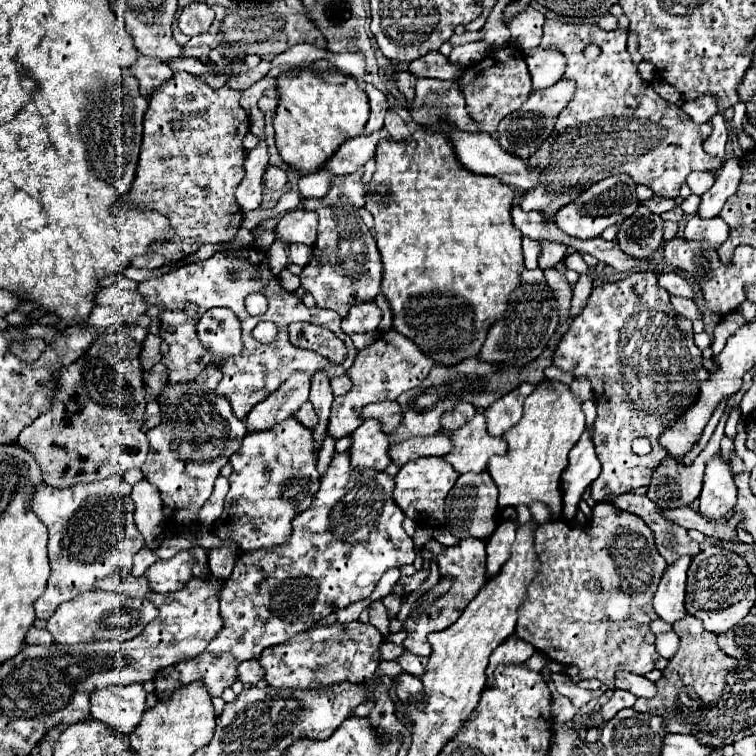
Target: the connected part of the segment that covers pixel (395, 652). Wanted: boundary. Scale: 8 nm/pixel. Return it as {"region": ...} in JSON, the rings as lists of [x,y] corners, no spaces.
{"region":[[[391,641],[381,643],[381,659],[383,661],[395,661],[403,651],[405,651],[403,647],[395,647]]]}

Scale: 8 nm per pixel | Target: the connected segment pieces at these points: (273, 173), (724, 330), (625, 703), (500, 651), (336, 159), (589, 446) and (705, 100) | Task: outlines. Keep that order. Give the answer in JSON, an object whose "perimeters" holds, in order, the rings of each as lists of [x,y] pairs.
{"perimeters":[[[[267,167],[265,171],[265,187],[269,189],[283,189],[287,183],[287,173],[279,167]]],[[[735,311],[735,313],[725,315],[725,317],[717,323],[717,327],[715,327],[715,331],[713,331],[713,345],[711,345],[713,353],[715,353],[715,355],[721,353],[721,349],[725,347],[725,341],[727,341],[739,327],[743,327],[745,323],[747,323],[747,321],[745,321],[745,317],[741,315],[741,311]]],[[[615,689],[613,697],[611,697],[605,705],[601,705],[601,707],[589,717],[587,725],[589,725],[589,727],[601,727],[601,725],[607,723],[609,719],[613,719],[621,709],[629,709],[629,707],[633,707],[635,701],[637,701],[637,697],[635,697],[633,693]]],[[[513,633],[511,637],[507,637],[507,639],[491,653],[489,667],[487,667],[487,681],[491,683],[493,671],[495,671],[495,667],[497,667],[499,663],[519,665],[519,663],[525,663],[533,653],[535,653],[535,647],[531,647],[531,643],[519,639],[519,637]]],[[[381,129],[381,131],[375,131],[375,135],[359,135],[359,137],[347,139],[323,167],[327,171],[331,171],[333,175],[353,173],[375,155],[377,143],[387,137],[389,137],[389,133],[385,129]]],[[[585,431],[581,435],[581,441],[571,449],[569,465],[563,471],[563,479],[559,485],[563,493],[563,507],[561,507],[559,519],[571,521],[577,515],[581,495],[599,477],[599,471],[601,471],[601,465],[595,455],[595,445],[589,439],[589,433]]],[[[699,97],[695,101],[685,101],[681,105],[681,109],[693,119],[693,123],[701,125],[705,121],[711,119],[711,115],[717,113],[717,107],[715,107],[715,99],[711,97]]]]}

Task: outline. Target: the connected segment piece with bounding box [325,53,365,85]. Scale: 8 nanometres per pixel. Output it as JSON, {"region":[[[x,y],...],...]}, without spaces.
{"region":[[[329,53],[325,57],[325,61],[333,63],[337,69],[345,71],[345,73],[351,73],[361,85],[365,85],[363,81],[363,71],[365,71],[365,63],[363,63],[363,57],[361,53],[351,53],[351,55],[335,55],[335,53]]]}

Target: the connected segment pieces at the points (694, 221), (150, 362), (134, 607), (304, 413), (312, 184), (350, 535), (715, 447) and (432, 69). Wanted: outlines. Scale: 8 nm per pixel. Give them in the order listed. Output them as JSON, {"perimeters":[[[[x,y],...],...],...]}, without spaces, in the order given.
{"perimeters":[[[[691,217],[685,227],[683,237],[687,241],[707,241],[717,251],[727,239],[727,235],[729,235],[729,227],[721,217],[715,217],[715,219]]],[[[151,333],[147,335],[147,339],[144,342],[144,348],[141,352],[140,359],[143,371],[152,368],[161,360],[161,354],[159,352],[161,343],[162,339],[159,337],[159,335],[154,335]]],[[[87,591],[77,595],[71,601],[61,603],[55,615],[47,621],[47,631],[55,637],[57,643],[91,643],[91,641],[129,641],[137,637],[155,617],[157,609],[149,599],[133,599],[127,595],[111,593],[111,591]]],[[[303,403],[303,407],[299,407],[295,413],[293,413],[295,419],[299,419],[299,423],[303,423],[303,427],[313,427],[315,425],[315,411],[311,407],[311,403]]],[[[319,169],[317,173],[309,173],[309,175],[303,175],[299,179],[299,193],[303,197],[323,197],[327,193],[327,187],[329,187],[329,181],[331,181],[331,173]]],[[[335,453],[325,477],[321,479],[321,487],[315,493],[311,507],[303,511],[299,519],[295,519],[291,541],[283,547],[275,547],[275,551],[253,551],[239,557],[219,597],[221,617],[225,623],[223,629],[203,653],[199,653],[197,657],[181,659],[173,667],[165,667],[153,677],[157,697],[169,699],[179,685],[189,685],[193,681],[201,681],[211,697],[221,697],[223,689],[231,687],[237,681],[239,663],[247,659],[259,659],[263,649],[283,643],[297,633],[309,631],[329,613],[335,613],[355,601],[367,599],[387,569],[413,563],[413,541],[401,527],[405,515],[391,499],[393,487],[393,477],[389,477],[387,473],[351,471],[347,453]]],[[[727,415],[721,417],[715,433],[711,435],[711,441],[707,443],[705,448],[697,457],[697,465],[691,465],[687,467],[683,464],[677,463],[674,459],[663,459],[663,463],[653,471],[653,477],[651,477],[651,485],[649,485],[649,493],[647,497],[657,503],[661,509],[677,509],[677,507],[685,507],[685,505],[691,505],[699,493],[701,493],[701,487],[703,487],[703,476],[706,468],[706,463],[711,455],[715,455],[719,451],[719,441],[721,437],[725,435],[723,427],[725,427],[725,421],[727,421]]],[[[429,51],[423,59],[409,63],[409,71],[415,77],[433,77],[441,81],[457,81],[463,75],[463,65],[451,63],[439,51]]]]}

